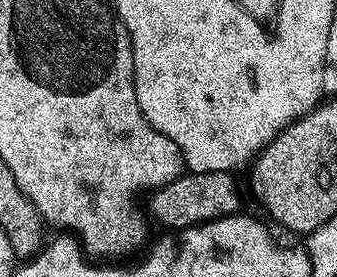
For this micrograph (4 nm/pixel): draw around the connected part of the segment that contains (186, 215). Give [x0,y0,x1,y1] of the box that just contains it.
[148,172,241,230]

